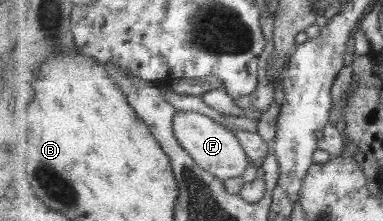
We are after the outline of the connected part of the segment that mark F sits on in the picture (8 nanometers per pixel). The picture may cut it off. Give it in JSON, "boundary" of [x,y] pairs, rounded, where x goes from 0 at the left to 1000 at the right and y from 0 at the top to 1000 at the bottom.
{"boundary":[[[467,498],[454,534],[454,575],[460,624],[491,697],[499,697],[533,769],[561,787],[574,814],[629,801],[648,751],[668,747],[648,729],[650,706],[606,588],[543,520],[512,502]]]}

